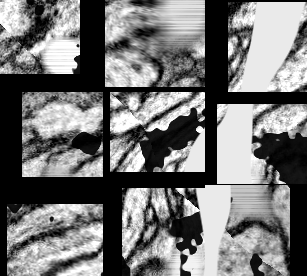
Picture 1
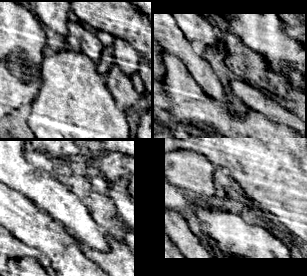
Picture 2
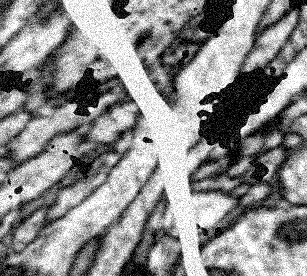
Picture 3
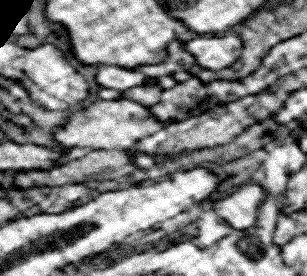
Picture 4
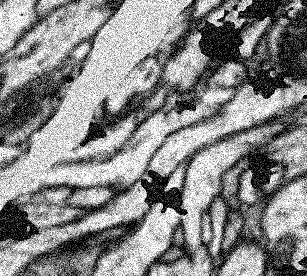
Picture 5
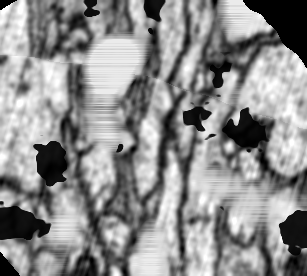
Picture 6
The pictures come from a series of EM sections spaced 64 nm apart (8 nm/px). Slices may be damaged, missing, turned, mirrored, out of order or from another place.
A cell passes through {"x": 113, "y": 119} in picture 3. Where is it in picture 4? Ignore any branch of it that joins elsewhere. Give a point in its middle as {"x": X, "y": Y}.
{"x": 237, "y": 210}

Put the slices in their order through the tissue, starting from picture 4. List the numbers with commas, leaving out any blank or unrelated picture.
4, 2, 6, 1, 5, 3

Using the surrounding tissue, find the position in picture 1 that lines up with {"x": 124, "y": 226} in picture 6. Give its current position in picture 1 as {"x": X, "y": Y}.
{"x": 193, "y": 51}

